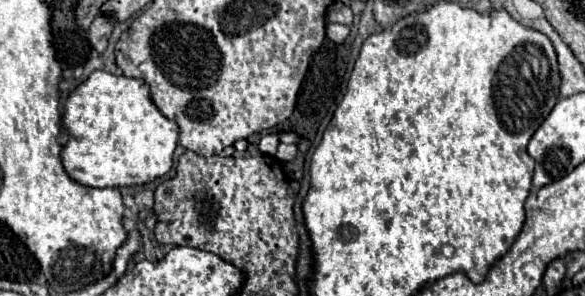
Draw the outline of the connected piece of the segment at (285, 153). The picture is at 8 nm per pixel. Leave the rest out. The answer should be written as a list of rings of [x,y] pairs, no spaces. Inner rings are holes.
[[[279,144],[279,150],[275,156],[283,162],[291,162],[297,156],[297,146],[295,144]]]

